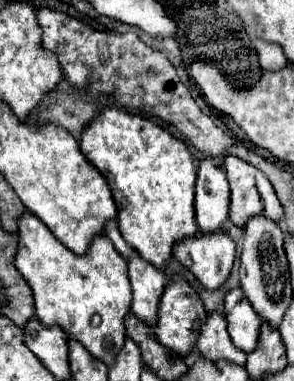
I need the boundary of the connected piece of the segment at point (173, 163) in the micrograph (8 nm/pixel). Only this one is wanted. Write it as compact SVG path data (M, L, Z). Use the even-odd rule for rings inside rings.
M108 105L84 127L80 149L110 185L118 207L116 221L126 243L164 269L174 243L198 231L194 223L196 167L186 143L146 117Z

